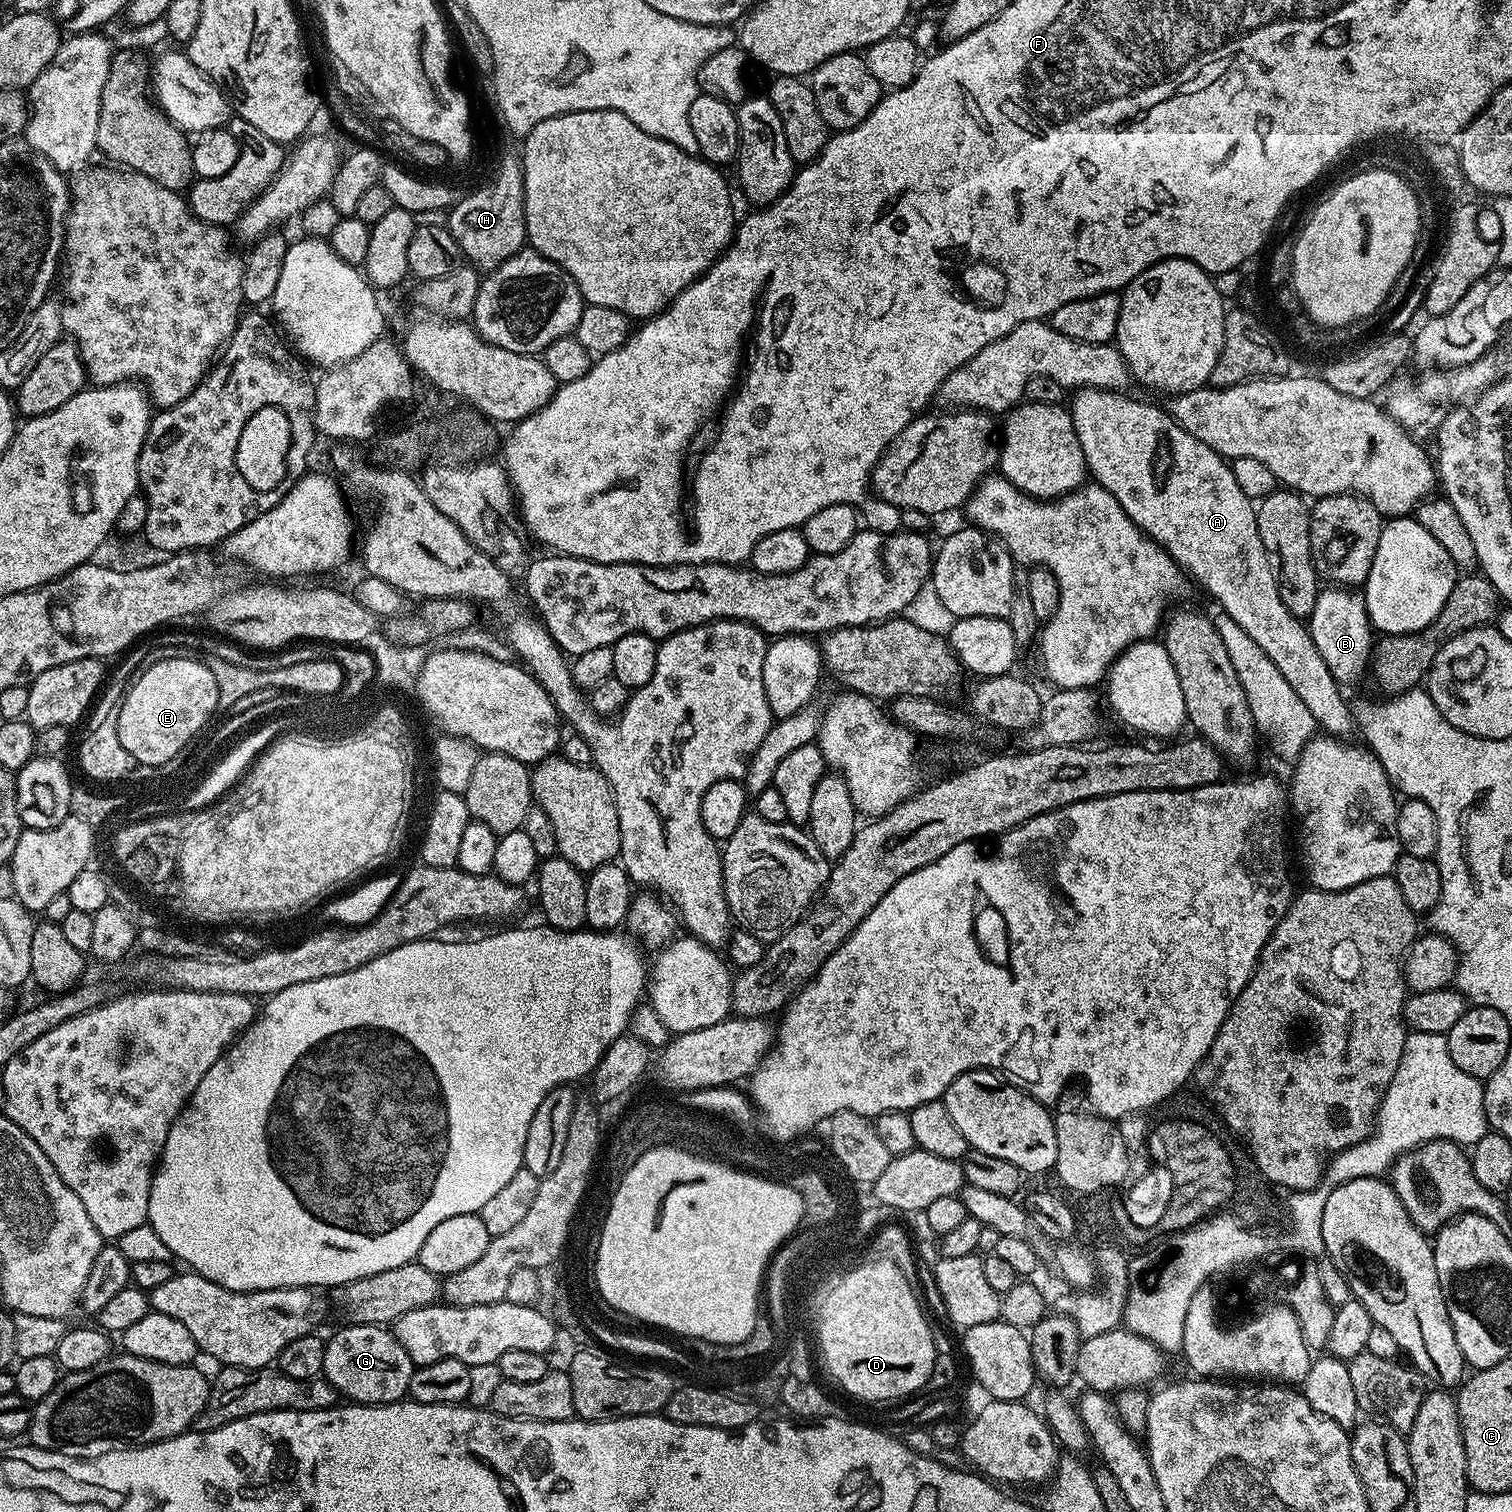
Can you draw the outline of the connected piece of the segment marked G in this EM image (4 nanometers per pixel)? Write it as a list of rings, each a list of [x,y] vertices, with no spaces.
[[[353,1324],[340,1328],[324,1345],[323,1379],[329,1380],[345,1401],[358,1404],[394,1404],[408,1396],[414,1365],[398,1338],[378,1324]]]

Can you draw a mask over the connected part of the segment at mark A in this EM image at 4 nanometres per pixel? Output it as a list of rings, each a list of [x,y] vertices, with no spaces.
[[[1078,388],[1075,389],[1076,396],[1070,400],[1070,411],[1072,413],[1072,421],[1074,422],[1074,434],[1078,434],[1078,443],[1082,446],[1082,454],[1086,458],[1086,466],[1088,467],[1088,476],[1095,483],[1100,484],[1106,490],[1110,490],[1110,494],[1114,494],[1114,498],[1118,498],[1118,502],[1122,506],[1122,510],[1126,510],[1126,514],[1135,522],[1142,531],[1149,536],[1155,544],[1159,544],[1164,551],[1169,552],[1174,557],[1177,564],[1184,569],[1189,577],[1193,578],[1220,604],[1220,610],[1228,617],[1234,619],[1242,630],[1246,630],[1253,638],[1258,646],[1262,647],[1263,652],[1277,666],[1282,678],[1286,678],[1286,682],[1290,682],[1290,690],[1294,690],[1294,694],[1298,694],[1298,698],[1302,698],[1302,702],[1306,704],[1306,710],[1310,710],[1310,714],[1314,714],[1317,725],[1330,737],[1348,738],[1351,732],[1354,732],[1354,721],[1352,719],[1352,710],[1349,701],[1344,701],[1341,685],[1337,684],[1334,674],[1330,674],[1330,666],[1326,666],[1326,662],[1322,661],[1317,647],[1314,646],[1313,638],[1309,634],[1307,627],[1299,617],[1294,617],[1286,610],[1285,603],[1278,594],[1276,572],[1270,566],[1269,556],[1266,554],[1265,547],[1262,546],[1262,540],[1258,534],[1256,508],[1254,502],[1239,489],[1238,482],[1235,481],[1233,470],[1229,461],[1211,450],[1210,446],[1206,446],[1204,442],[1199,442],[1198,438],[1194,438],[1194,434],[1187,432],[1180,423],[1172,417],[1163,407],[1160,408],[1156,404],[1147,404],[1144,400],[1135,400],[1132,396],[1124,396],[1123,391],[1108,392],[1105,388]]]

